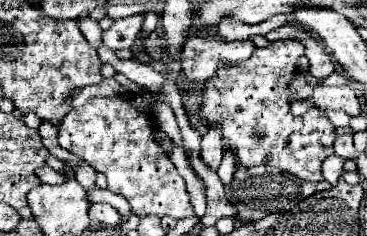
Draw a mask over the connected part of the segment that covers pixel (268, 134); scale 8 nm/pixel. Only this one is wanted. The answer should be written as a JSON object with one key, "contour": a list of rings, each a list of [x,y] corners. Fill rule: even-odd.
{"contour":[[[278,40],[266,48],[256,48],[252,58],[230,66],[218,68],[218,72],[206,82],[206,92],[202,100],[200,114],[208,124],[220,124],[224,128],[224,150],[234,150],[238,154],[238,164],[242,166],[256,166],[256,164],[270,164],[290,174],[312,182],[322,180],[320,166],[322,162],[334,152],[334,126],[324,116],[324,112],[312,108],[304,116],[294,116],[290,112],[286,100],[286,82],[296,72],[296,62],[304,54],[304,48],[296,40]]]}

